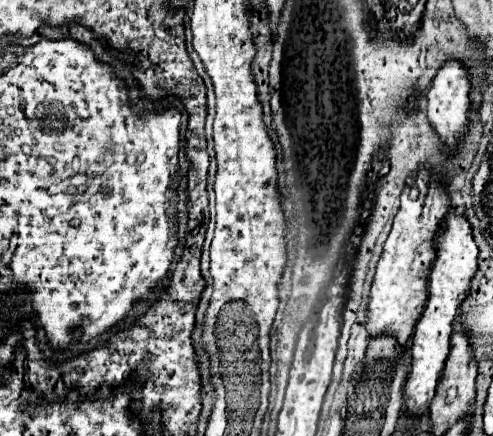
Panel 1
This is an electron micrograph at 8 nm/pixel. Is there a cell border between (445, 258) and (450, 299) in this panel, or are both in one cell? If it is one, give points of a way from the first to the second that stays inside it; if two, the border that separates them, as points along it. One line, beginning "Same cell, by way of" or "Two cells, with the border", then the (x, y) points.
Same cell, by way of (456, 280)

